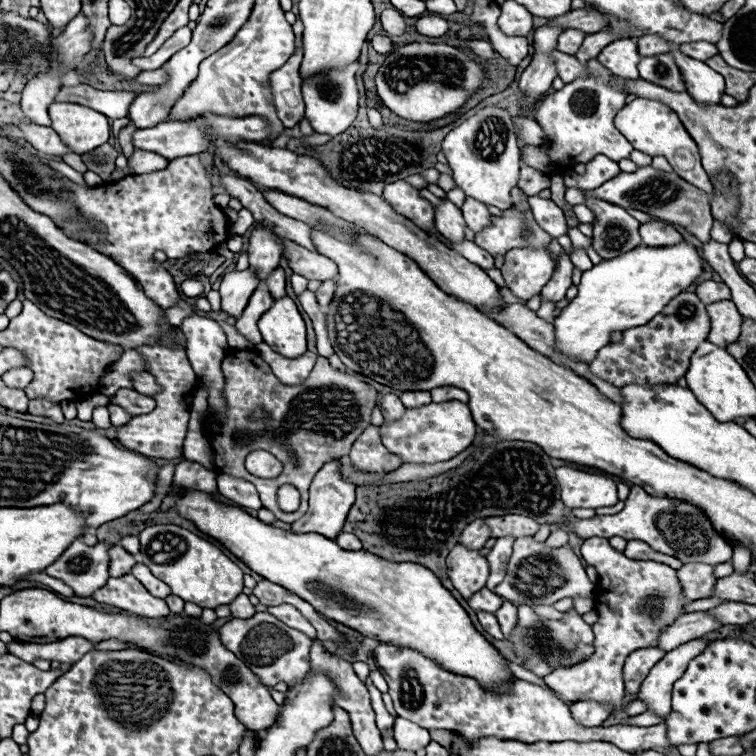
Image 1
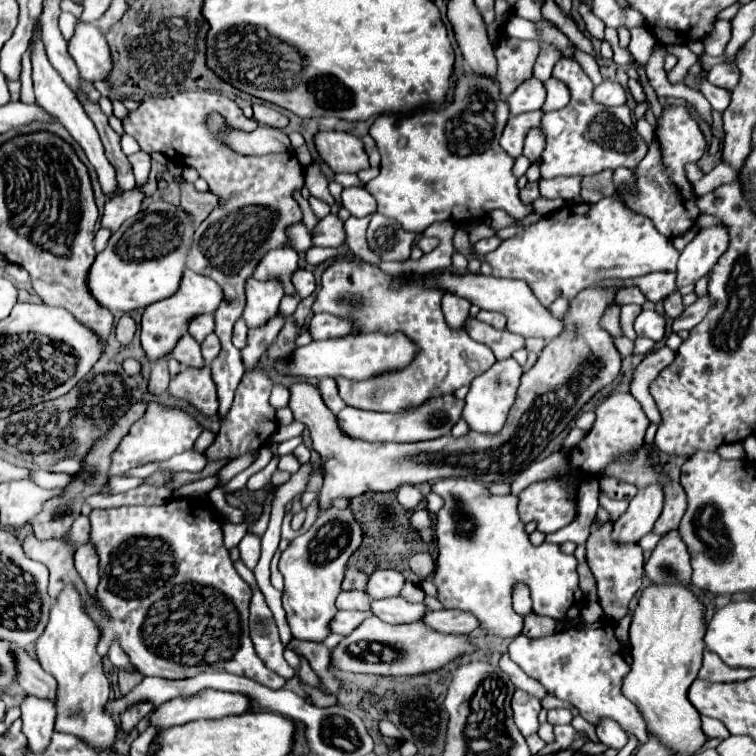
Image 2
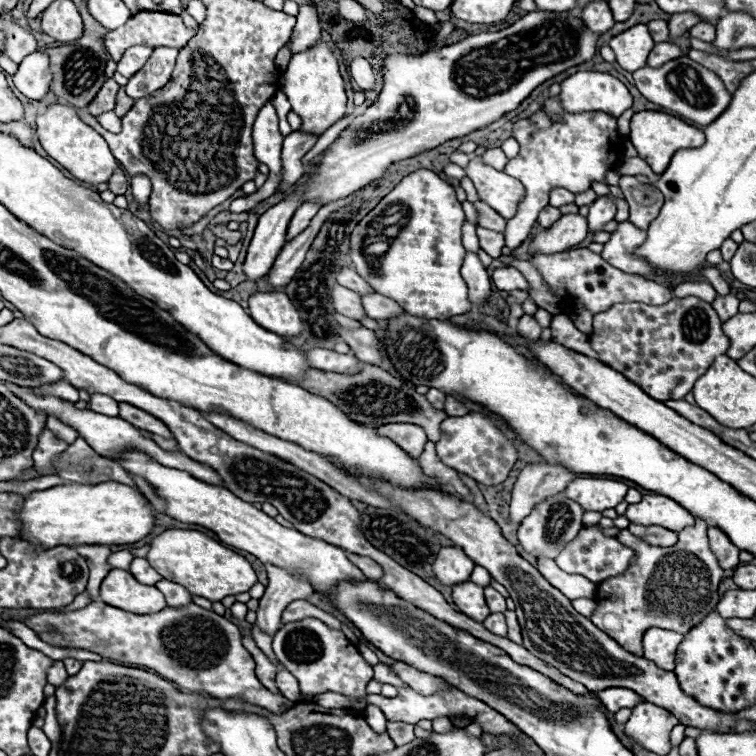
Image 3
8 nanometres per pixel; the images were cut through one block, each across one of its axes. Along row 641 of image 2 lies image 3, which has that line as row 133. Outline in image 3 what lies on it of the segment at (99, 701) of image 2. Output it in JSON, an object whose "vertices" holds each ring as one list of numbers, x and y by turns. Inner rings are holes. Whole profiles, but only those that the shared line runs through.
{"vertices":[[50,104,44,114,36,118,36,132,40,138,42,148,52,156,58,164,62,164,74,178,90,184,102,184,108,182,110,176,120,168,116,158,112,156,106,140,94,132,88,124,84,124,78,114,72,110,72,106,64,104]]}

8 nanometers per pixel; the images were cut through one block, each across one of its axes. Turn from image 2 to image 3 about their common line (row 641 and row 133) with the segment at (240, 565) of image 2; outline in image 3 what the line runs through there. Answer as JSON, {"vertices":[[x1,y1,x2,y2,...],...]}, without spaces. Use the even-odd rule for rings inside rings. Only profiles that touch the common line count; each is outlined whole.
{"vertices":[[268,102,260,112,252,128,252,140,254,140,254,154,260,162,268,164,270,176,266,184,254,194,254,198,260,202,276,192,278,186,278,174,280,174,280,150,282,150,282,136,278,132,278,116,274,106]]}

